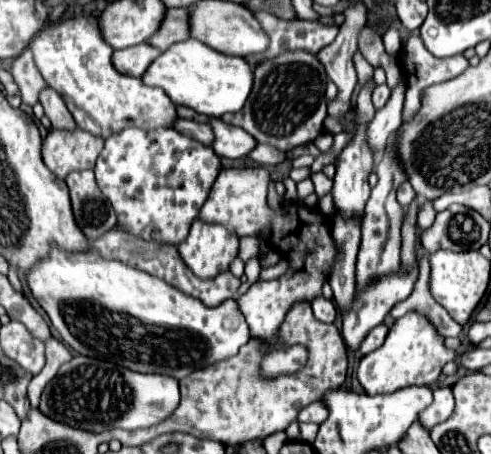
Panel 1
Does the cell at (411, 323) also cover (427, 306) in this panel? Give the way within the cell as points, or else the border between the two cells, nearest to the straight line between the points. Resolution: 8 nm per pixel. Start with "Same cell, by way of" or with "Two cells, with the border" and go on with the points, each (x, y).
Two cells, with the border (391, 321), (402, 319), (407, 313), (419, 313), (444, 338)

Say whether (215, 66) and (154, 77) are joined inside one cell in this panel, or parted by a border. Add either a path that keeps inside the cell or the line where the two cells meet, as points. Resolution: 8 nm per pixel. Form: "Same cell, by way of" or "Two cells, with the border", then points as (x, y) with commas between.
Same cell, by way of (169, 72)

